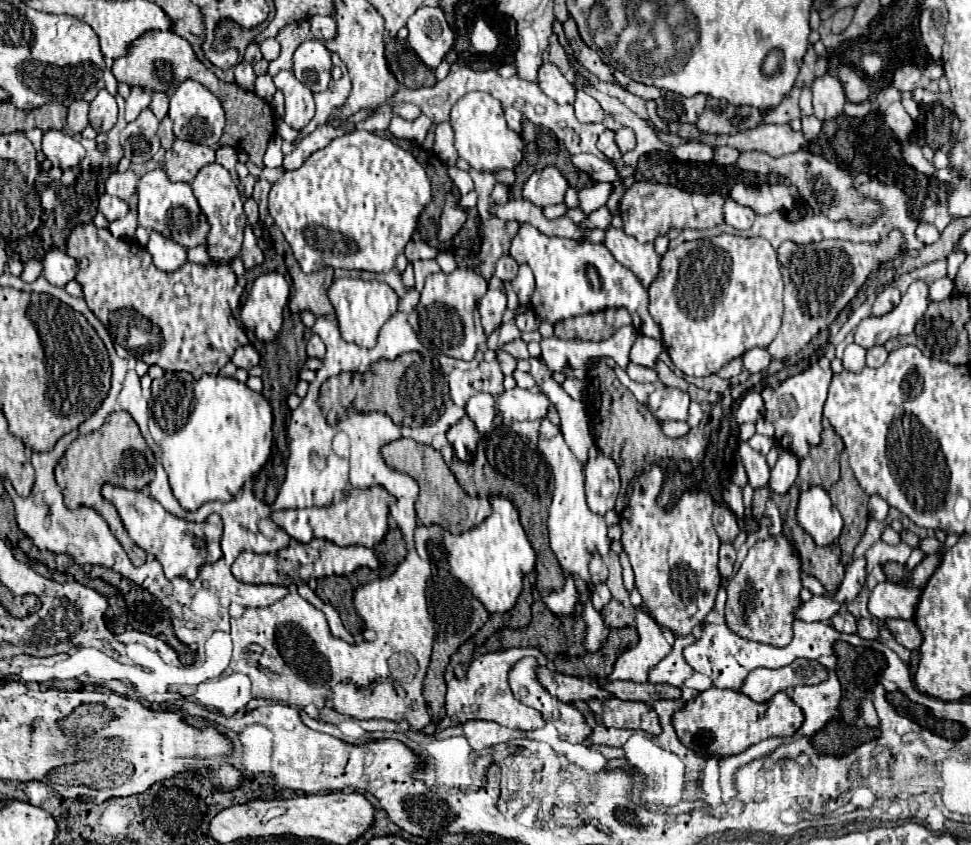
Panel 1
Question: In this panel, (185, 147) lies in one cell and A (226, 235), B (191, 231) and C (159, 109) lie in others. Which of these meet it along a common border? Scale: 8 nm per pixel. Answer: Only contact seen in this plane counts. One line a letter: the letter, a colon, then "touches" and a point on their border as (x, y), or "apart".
A: touches (200, 169)
B: touches (173, 180)
C: apart

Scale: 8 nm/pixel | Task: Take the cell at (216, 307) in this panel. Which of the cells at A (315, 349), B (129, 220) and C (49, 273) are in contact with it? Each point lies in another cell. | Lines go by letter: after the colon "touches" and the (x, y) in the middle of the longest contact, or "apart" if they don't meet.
A: apart
B: touches (116, 237)
C: touches (76, 262)

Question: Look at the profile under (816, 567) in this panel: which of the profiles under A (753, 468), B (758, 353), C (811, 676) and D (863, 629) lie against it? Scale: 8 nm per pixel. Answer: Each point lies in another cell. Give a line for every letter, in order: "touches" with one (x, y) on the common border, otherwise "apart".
A: apart
B: apart
C: apart
D: apart

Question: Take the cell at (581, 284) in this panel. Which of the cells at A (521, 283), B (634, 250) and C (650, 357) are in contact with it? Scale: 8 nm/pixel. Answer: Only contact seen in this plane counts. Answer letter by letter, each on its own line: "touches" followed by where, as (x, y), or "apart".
A: touches (534, 280)
B: touches (624, 266)
C: touches (649, 336)

